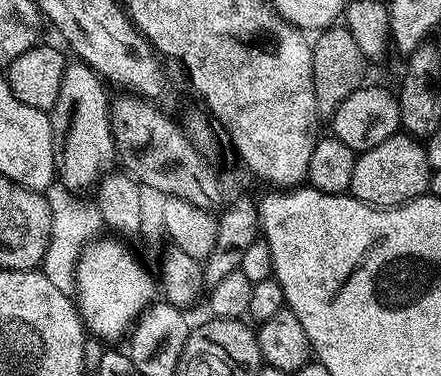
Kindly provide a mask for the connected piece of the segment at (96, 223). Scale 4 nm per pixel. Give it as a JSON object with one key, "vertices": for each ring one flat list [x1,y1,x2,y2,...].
{"vertices":[[58,181,53,183,46,192,52,220,50,221,50,245,44,254,42,270,44,276,62,289,62,293,71,296,77,290,77,267,81,262,86,248,97,238,95,236,102,231,104,219,98,213,94,213,79,199,75,190,63,187]]}

